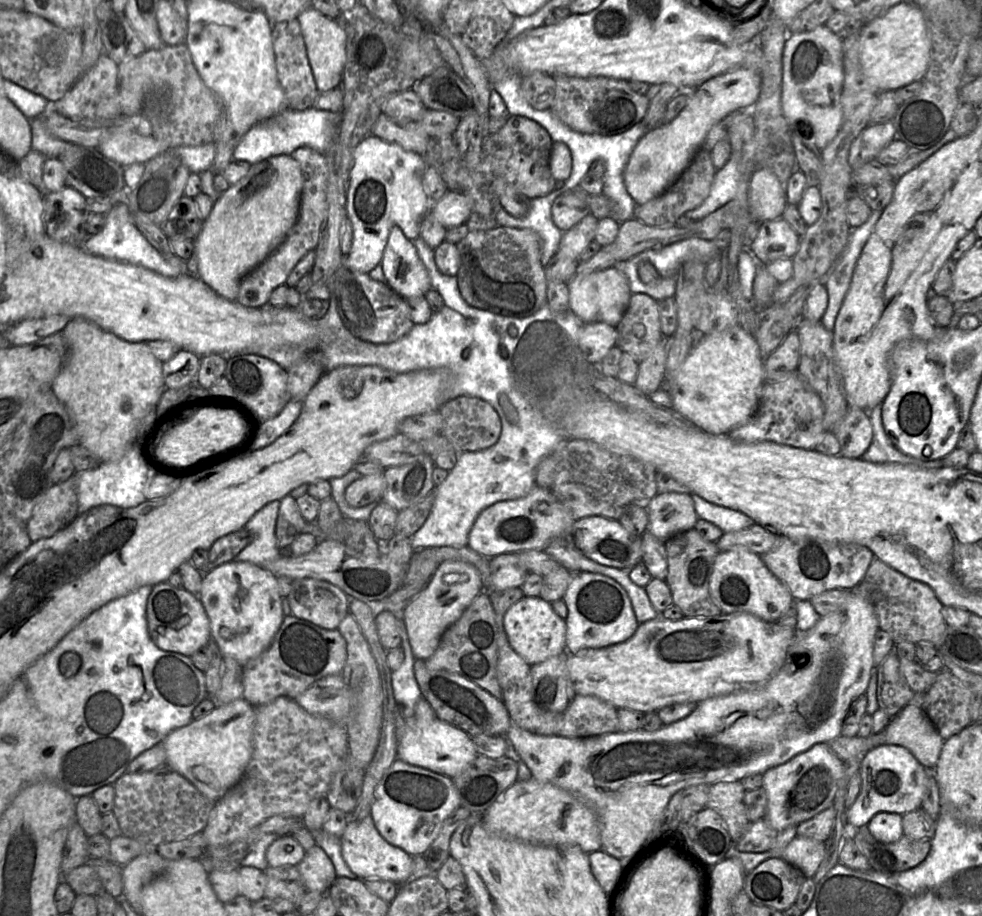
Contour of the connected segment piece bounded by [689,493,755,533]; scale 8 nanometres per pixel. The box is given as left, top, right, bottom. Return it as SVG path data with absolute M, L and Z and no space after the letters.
M689 493L694 501L699 518L718 526L724 533L739 531L755 523L746 514L728 507L711 503L695 493Z

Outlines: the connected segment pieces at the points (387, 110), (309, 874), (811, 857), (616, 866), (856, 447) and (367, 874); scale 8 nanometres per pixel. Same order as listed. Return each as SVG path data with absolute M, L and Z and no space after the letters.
M411 88L397 92L386 98L381 106L382 112L398 123L419 120L427 107Z
M315 845L306 851L303 860L297 865L308 892L325 896L337 878L334 865L325 851Z
M796 836L780 858L798 868L806 879L812 879L825 856L825 850L825 842Z
M602 850L590 853L589 861L591 871L602 889L606 894L614 894L624 877L626 866Z
M849 406L834 434L841 445L841 455L847 458L861 458L874 438L869 412Z
M371 815L359 821L349 817L340 841L344 861L360 880L378 878L402 885L411 879L414 857L388 843L375 827Z

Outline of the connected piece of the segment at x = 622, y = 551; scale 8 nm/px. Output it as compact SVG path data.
M587 516L575 521L571 536L576 547L589 559L602 565L631 570L642 563L642 537L632 536L618 520L603 516Z

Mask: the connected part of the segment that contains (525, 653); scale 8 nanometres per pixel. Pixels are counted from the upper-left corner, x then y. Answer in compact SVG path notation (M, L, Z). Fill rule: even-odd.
M524 597L504 614L504 627L511 647L529 665L533 666L566 651L566 620L559 617L552 604L539 597Z

